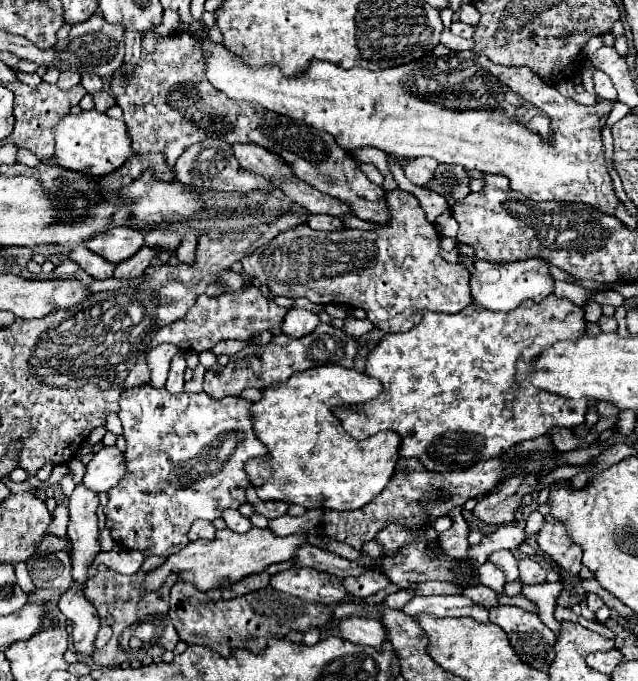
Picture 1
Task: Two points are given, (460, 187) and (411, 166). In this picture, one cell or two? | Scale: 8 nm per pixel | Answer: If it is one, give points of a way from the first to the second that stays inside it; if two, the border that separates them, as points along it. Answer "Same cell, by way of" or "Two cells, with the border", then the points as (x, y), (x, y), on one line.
Two cells, with the border (425, 188), (426, 186), (428, 186), (428, 184), (430, 184), (430, 182), (432, 182), (432, 178), (436, 172), (438, 164)

